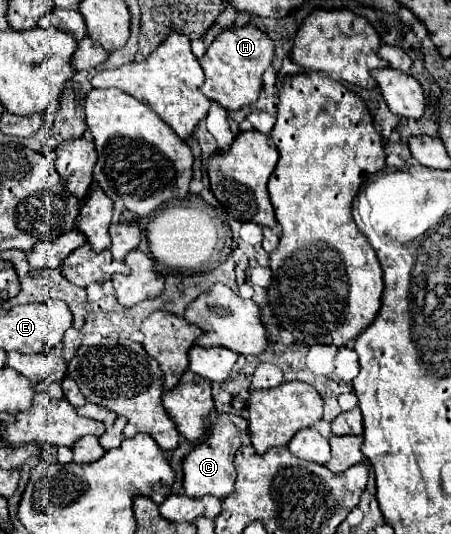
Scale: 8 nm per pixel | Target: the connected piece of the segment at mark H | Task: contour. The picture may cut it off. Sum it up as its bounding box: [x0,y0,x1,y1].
[201,23,275,109]

